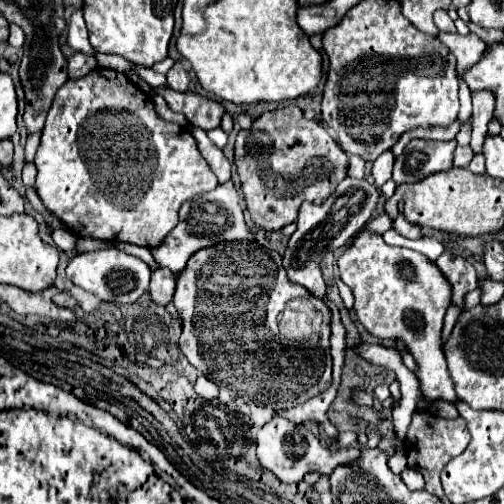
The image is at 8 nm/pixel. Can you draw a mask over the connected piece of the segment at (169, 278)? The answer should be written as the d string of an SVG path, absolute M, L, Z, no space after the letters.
M157 268L151 274L151 282L149 282L149 296L155 304L165 306L173 300L173 292L175 292L175 274L167 268Z

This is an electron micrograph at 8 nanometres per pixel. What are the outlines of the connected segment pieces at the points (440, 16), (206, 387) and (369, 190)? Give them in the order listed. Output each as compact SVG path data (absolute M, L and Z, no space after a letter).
M437 10L437 12L435 12L435 24L437 24L437 28L443 30L443 32L451 32L451 34L457 32L453 20L449 18L449 14L447 14L445 10Z
M199 376L199 378L197 378L197 382L195 382L195 392L197 392L201 398L205 398L205 400L215 400L215 398L219 396L217 386L215 386L211 380L207 380L205 376Z
M345 178L331 198L323 204L311 204L303 202L299 208L299 218L297 218L297 230L289 238L289 246L283 254L283 266L287 270L289 280L305 286L313 296L323 298L325 296L325 280L321 274L321 262L327 256L327 252L341 248L351 236L355 236L363 224L373 216L373 210L379 200L379 190L369 184L367 180L355 180L355 178Z

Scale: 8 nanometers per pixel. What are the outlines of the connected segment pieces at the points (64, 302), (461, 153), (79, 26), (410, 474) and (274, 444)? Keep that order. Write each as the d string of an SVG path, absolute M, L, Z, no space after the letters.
M57 292L57 294L53 296L53 302L55 302L57 306L63 306L63 308L71 308L71 310L77 308L77 300L75 300L69 292Z
M457 146L457 150L455 150L455 166L469 166L469 162L471 162L471 158L473 158L473 150L471 150L471 146Z
M77 10L73 14L73 20L71 20L71 32L69 32L69 46L81 54L89 54L89 56L95 56L97 50L89 44L89 38L87 38L87 28L85 28L85 20L83 20L83 14L81 10Z
M405 468L403 472L401 472L401 478L403 478L403 482L411 488L411 490L425 490L425 480L423 480L423 476L417 472L417 470L411 470L411 468Z
M275 416L273 420L269 420L257 434L257 458L261 466L271 470L281 482L299 482L307 472L331 474L335 466L356 460L359 455L359 450L355 448L331 452L329 448L321 446L319 440L305 426L297 426L281 416Z

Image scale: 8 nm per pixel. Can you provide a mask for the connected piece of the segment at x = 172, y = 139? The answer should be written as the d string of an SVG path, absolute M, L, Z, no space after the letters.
M97 68L93 72L89 72L83 78L77 80L67 80L55 94L53 106L47 114L47 122L45 128L41 132L41 144L35 156L35 166L37 166L37 184L35 190L39 194L39 198L43 200L43 204L47 206L47 210L51 214L55 214L59 220L63 220L67 224L67 228L71 232L75 232L75 236L95 236L101 240L109 240L109 242L129 242L129 244L137 244L137 246L159 246L163 242L163 238L175 228L175 224L179 222L179 208L183 206L183 202L195 198L197 194L205 194L217 188L217 178L215 174L211 174L211 168L207 166L207 162L203 160L203 156L197 150L195 140L191 138L191 132L187 132L183 126L173 124L173 122L165 122L157 116L155 108L153 108L153 100L147 92L139 90L137 84L133 84L123 72L117 70L109 70L109 68Z

